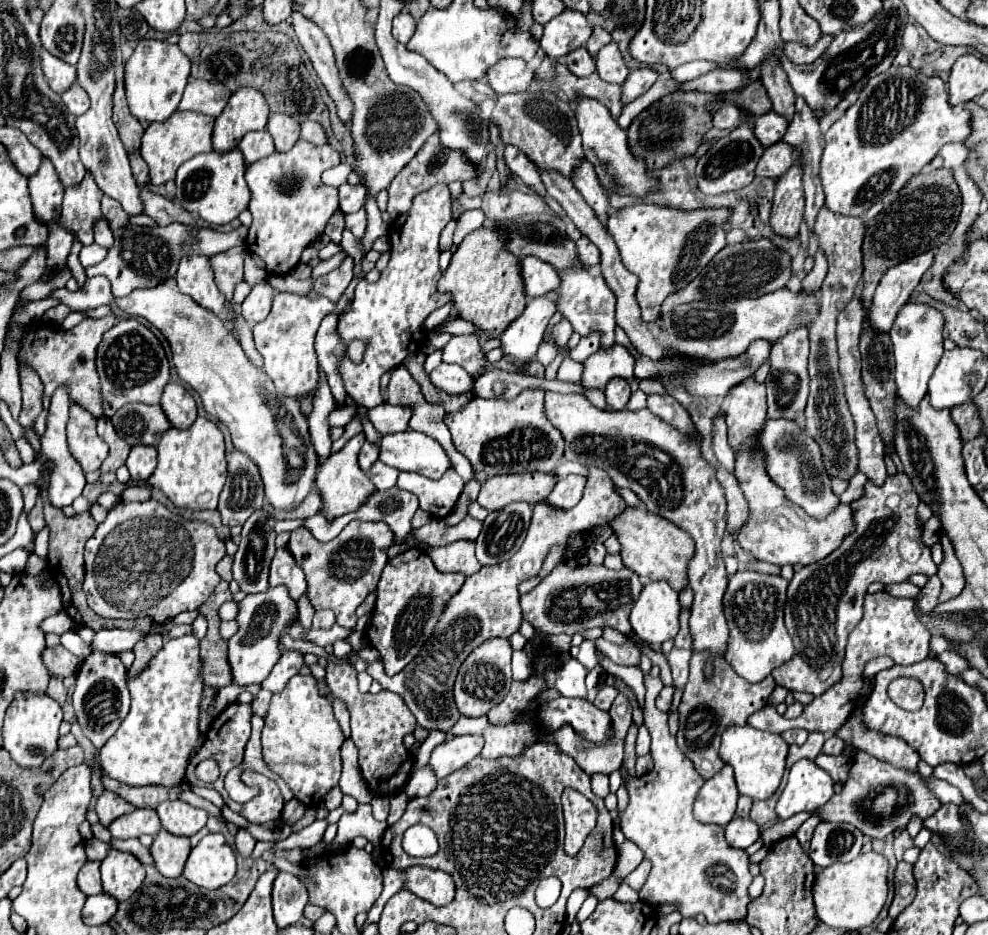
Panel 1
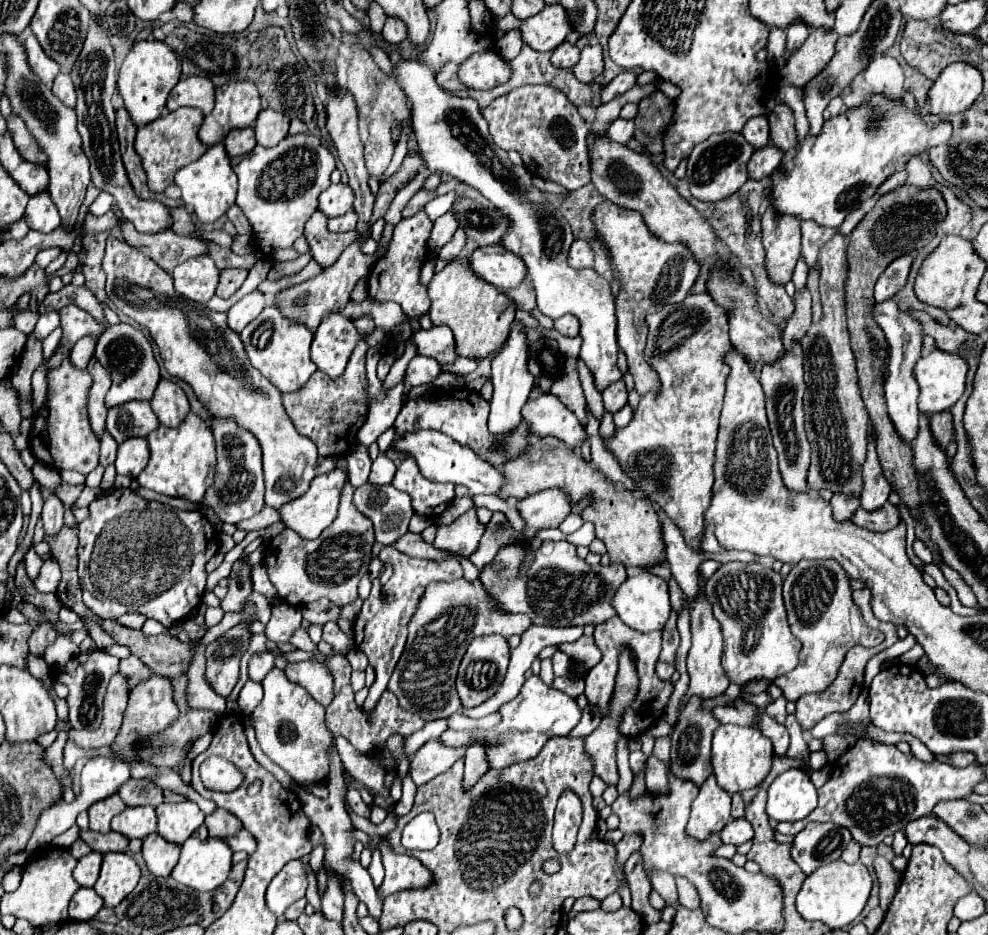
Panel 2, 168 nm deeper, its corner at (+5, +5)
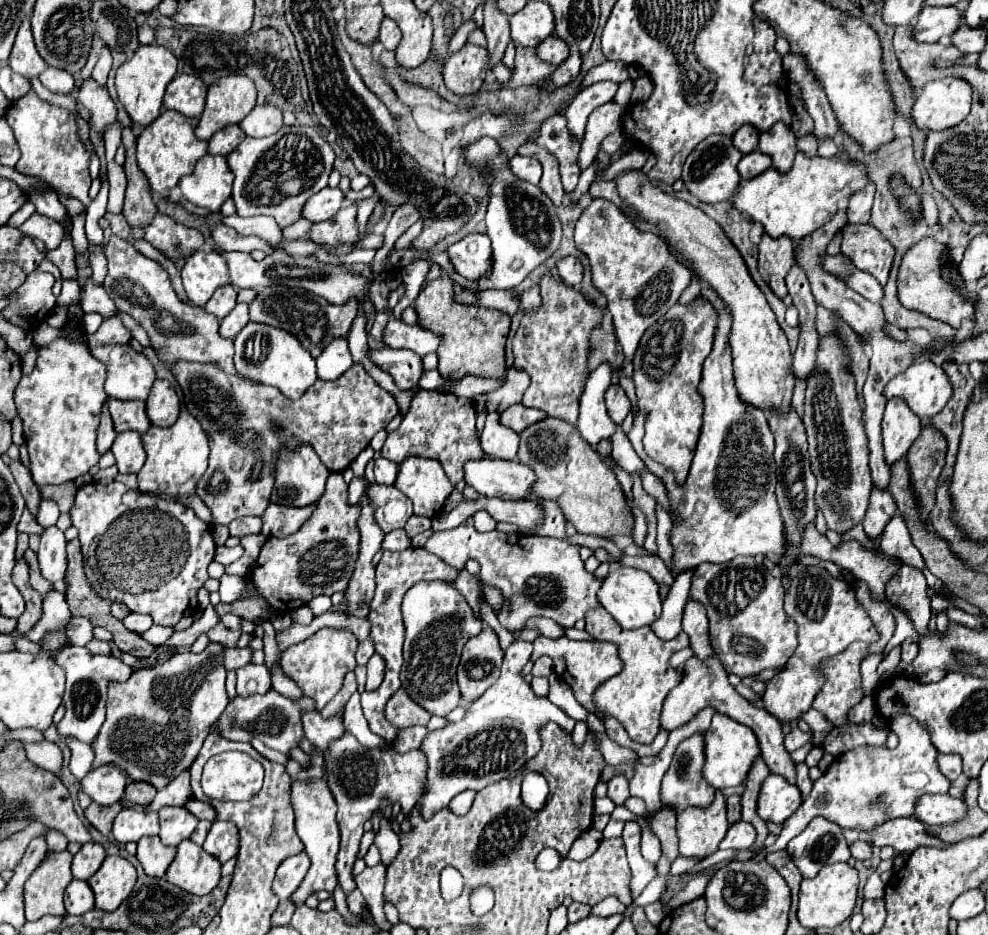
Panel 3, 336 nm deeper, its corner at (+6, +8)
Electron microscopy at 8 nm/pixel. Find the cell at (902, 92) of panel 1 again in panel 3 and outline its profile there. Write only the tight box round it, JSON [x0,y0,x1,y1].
[733,153,865,241]

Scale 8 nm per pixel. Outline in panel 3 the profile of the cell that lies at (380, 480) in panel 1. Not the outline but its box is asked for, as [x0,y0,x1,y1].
[375,459,399,485]

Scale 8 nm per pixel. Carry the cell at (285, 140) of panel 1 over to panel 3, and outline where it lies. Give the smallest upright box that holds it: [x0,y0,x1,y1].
[239,105,283,137]

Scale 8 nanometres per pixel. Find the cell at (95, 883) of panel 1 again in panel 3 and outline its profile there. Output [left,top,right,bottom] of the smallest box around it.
[73,841,105,881]

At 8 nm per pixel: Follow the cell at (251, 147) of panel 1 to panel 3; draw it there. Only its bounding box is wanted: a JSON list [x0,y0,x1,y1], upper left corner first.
[207,125,245,155]

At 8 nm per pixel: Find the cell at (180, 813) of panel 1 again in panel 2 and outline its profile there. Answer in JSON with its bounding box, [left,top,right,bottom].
[156,800,204,844]

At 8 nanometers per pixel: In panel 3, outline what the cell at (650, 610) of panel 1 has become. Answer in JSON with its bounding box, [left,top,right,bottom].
[597,567,661,629]

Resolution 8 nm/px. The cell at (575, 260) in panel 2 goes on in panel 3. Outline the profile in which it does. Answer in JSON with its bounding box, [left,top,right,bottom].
[557,257,583,287]

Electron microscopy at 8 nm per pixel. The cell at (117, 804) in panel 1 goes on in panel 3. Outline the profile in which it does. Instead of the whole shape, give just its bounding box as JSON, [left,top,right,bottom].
[85,803,121,833]

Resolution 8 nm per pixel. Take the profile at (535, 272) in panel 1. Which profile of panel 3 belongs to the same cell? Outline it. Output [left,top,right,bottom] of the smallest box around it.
[447,233,491,279]

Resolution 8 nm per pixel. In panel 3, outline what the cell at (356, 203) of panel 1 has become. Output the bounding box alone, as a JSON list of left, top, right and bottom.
[301,187,343,223]

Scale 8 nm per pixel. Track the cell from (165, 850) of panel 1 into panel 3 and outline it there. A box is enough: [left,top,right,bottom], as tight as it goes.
[137,837,175,877]

